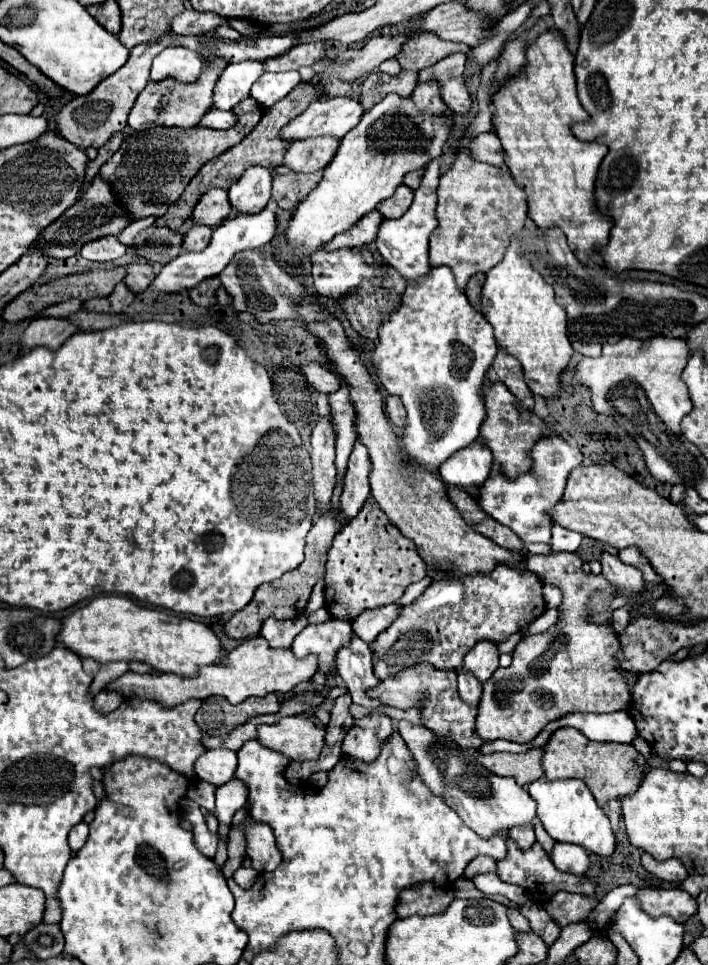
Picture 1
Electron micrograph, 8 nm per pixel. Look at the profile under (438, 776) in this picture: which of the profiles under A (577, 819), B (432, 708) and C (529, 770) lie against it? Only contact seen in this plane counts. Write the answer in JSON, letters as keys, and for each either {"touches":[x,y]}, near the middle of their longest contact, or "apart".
{"A":{"touches":[534,801]},"B":{"touches":[448,738]},"C":{"touches":[496,773]}}

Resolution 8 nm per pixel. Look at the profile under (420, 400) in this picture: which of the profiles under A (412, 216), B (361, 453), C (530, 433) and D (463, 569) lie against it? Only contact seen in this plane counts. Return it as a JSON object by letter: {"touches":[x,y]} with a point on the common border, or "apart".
{"A":{"touches":[421,280]},"B":"apart","C":{"touches":[484,408]},"D":{"touches":[402,470]}}

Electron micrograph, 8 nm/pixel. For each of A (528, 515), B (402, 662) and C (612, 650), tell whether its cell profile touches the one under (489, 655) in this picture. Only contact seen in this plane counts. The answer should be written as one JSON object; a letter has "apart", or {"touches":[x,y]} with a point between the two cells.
{"A":"apart","B":{"touches":[474,645]},"C":{"touches":[491,675]}}

